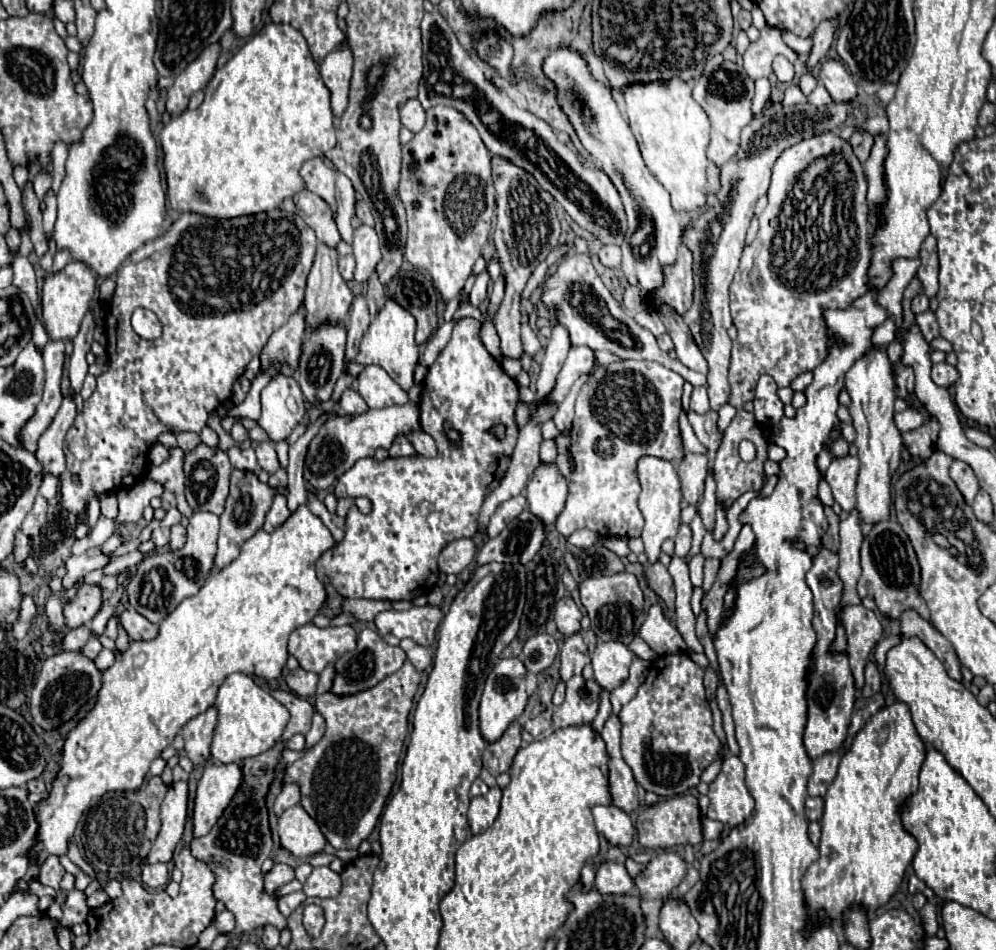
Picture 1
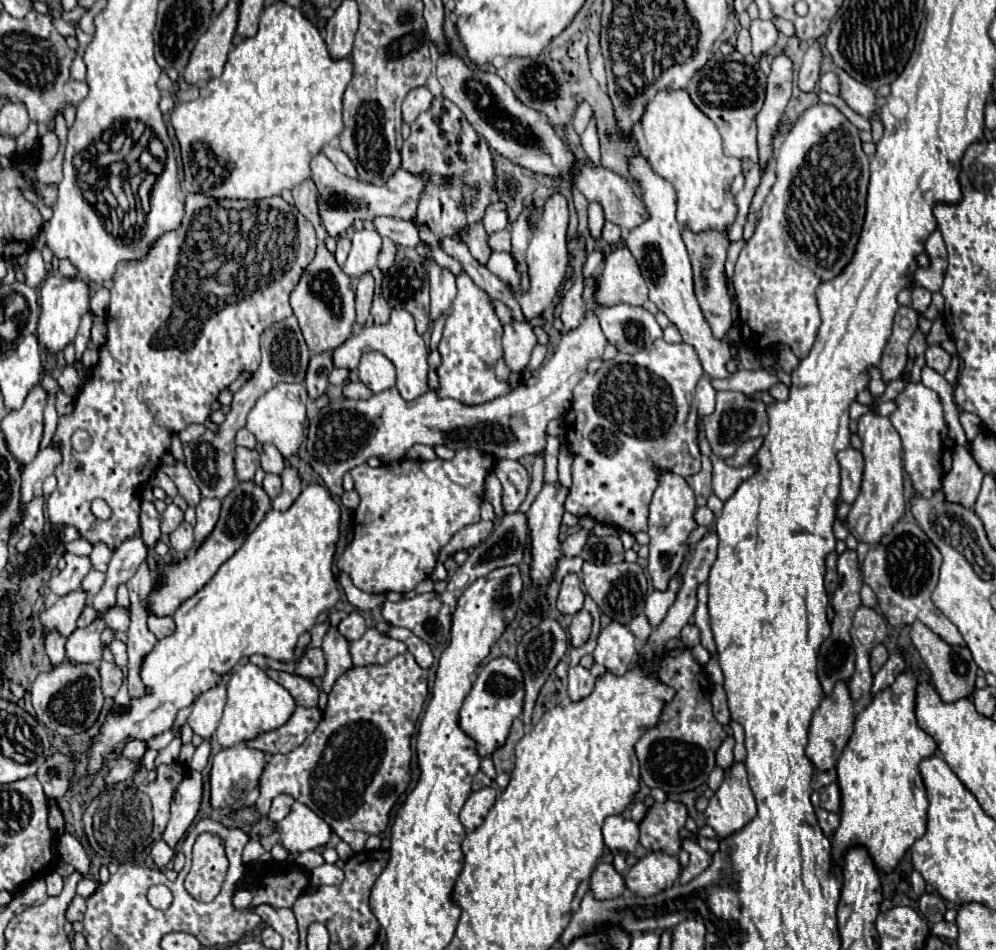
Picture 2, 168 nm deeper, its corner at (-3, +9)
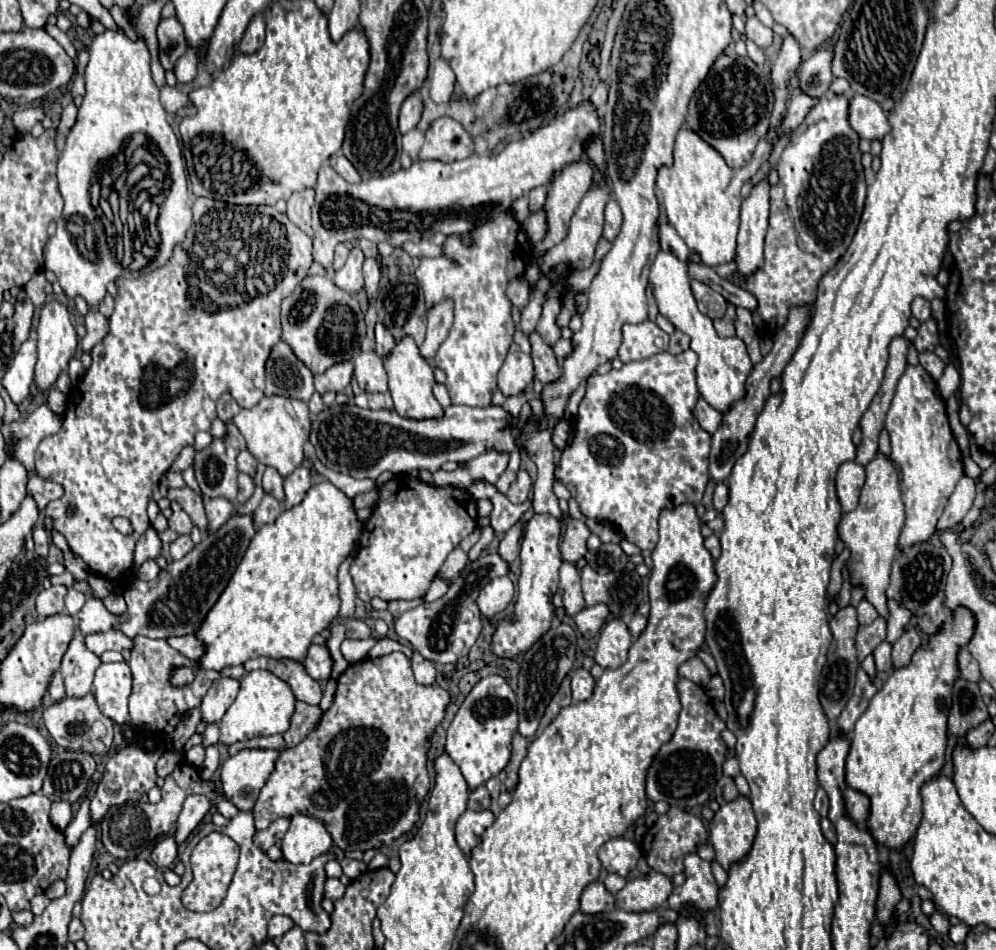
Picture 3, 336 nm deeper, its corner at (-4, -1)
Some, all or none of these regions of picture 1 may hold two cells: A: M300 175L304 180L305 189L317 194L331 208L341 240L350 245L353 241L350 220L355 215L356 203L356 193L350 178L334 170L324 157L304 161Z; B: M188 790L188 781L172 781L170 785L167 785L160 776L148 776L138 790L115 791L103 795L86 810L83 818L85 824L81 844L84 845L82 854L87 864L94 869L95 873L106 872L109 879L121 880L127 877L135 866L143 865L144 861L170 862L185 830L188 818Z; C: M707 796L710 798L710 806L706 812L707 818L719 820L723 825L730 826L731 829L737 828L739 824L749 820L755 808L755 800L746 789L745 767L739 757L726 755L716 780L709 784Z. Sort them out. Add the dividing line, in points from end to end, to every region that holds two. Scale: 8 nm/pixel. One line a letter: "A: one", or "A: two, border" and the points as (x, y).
A: two, border (336, 171), (334, 182), (336, 218)
B: two, border (169, 785), (159, 809), (159, 832), (147, 853), (147, 860)
C: one

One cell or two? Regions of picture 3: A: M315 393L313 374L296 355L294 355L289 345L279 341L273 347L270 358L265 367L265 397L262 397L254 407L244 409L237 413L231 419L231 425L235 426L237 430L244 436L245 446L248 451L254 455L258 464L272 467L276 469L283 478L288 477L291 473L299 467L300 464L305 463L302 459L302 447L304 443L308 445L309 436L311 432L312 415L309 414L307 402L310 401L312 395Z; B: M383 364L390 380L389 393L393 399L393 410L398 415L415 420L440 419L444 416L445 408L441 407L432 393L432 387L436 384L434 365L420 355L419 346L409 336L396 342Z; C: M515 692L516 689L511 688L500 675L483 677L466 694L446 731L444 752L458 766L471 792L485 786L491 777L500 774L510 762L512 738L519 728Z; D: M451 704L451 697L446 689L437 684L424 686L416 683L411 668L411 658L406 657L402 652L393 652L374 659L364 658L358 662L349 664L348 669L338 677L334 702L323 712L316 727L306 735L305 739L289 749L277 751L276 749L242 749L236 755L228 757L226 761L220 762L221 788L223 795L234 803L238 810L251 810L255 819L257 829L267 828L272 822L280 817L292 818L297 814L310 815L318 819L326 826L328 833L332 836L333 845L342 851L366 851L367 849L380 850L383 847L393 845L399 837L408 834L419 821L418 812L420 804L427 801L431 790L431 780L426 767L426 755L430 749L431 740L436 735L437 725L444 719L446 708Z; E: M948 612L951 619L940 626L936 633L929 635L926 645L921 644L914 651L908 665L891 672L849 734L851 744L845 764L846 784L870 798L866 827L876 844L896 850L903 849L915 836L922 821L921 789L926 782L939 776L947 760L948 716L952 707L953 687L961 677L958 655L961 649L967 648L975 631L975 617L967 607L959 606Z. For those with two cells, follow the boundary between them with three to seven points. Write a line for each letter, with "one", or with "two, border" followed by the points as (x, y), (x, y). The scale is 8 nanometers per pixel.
A: two, border (265, 396), (277, 393), (299, 398), (306, 402)
B: one
C: one
D: two, border (281, 752), (275, 760), (272, 772), (259, 790), (251, 809)
E: one

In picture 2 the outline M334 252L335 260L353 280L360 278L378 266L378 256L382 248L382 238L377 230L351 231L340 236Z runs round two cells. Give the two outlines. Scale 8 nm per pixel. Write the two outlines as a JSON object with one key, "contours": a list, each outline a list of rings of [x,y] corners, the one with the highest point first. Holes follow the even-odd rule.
{"contours":[[[[354,230],[350,233],[350,252],[342,265],[345,272],[353,280],[360,278],[378,266],[378,256],[382,248],[382,238],[377,230]]],[[[344,235],[344,236],[340,236],[338,238],[337,244],[336,244],[336,250],[334,252],[334,257],[335,260],[337,261],[337,264],[339,264],[339,266],[345,265],[346,263],[346,258],[347,256],[349,256],[349,252],[350,252],[350,235]]]]}

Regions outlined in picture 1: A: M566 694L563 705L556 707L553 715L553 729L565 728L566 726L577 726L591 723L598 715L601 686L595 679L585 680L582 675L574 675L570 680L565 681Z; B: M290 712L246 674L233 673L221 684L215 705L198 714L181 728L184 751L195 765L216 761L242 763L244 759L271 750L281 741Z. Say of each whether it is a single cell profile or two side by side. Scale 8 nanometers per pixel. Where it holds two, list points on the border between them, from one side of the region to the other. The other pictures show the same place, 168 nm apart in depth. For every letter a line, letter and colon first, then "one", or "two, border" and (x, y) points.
A: one
B: two, border (215, 705), (217, 715), (212, 732), (212, 760)

